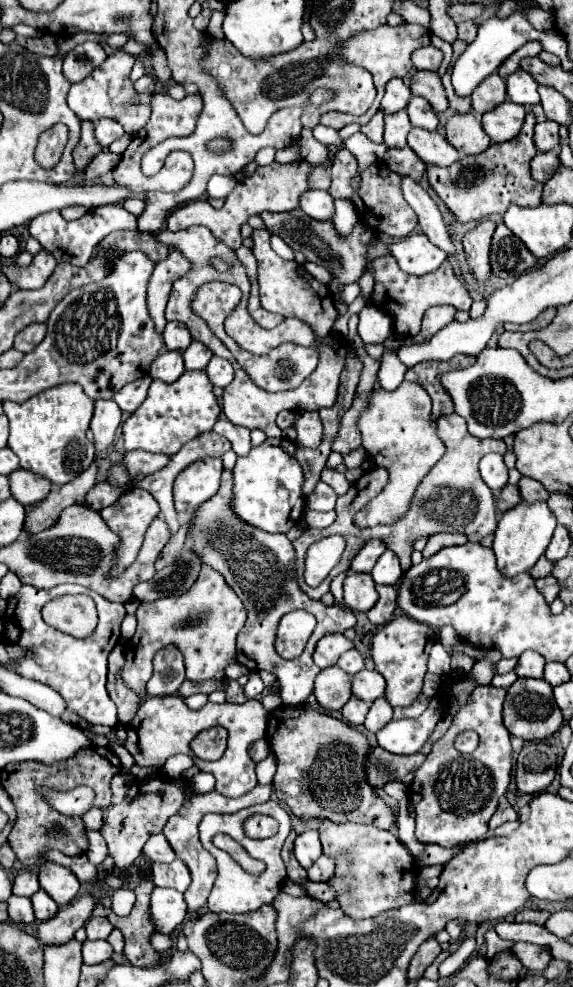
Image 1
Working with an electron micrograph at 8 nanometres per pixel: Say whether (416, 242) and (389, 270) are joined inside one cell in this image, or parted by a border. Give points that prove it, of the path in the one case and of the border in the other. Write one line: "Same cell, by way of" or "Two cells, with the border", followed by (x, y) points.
Two cells, with the border (391, 254), (396, 258), (404, 272), (418, 276), (435, 272), (448, 258)

